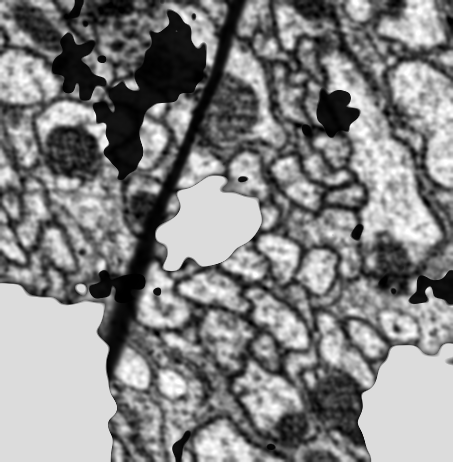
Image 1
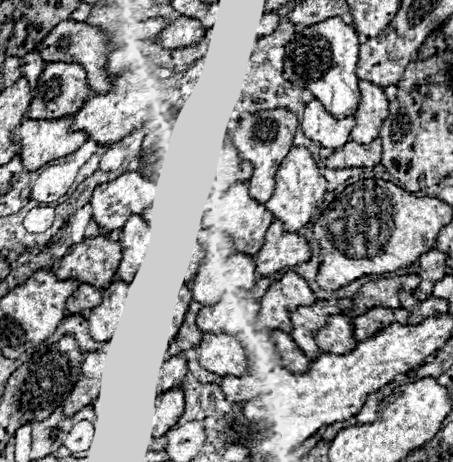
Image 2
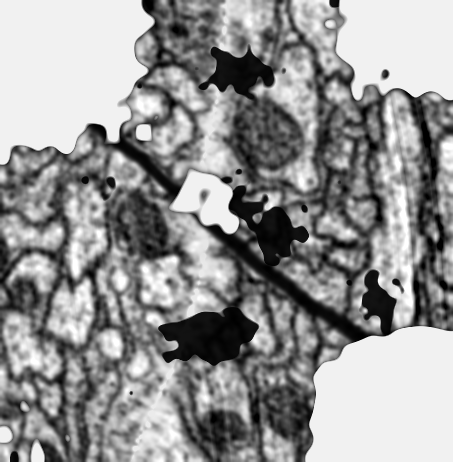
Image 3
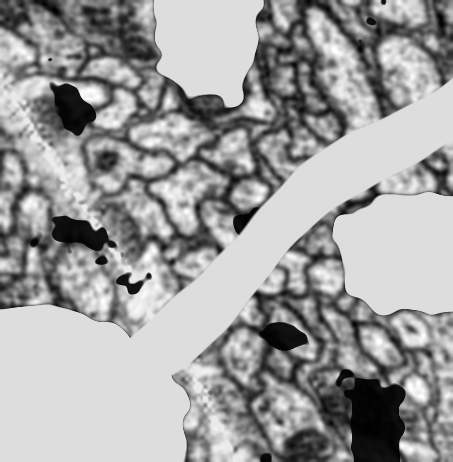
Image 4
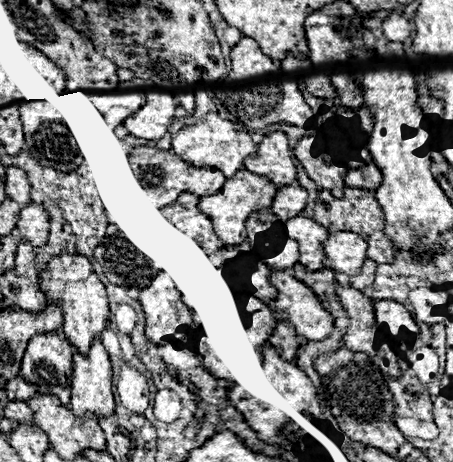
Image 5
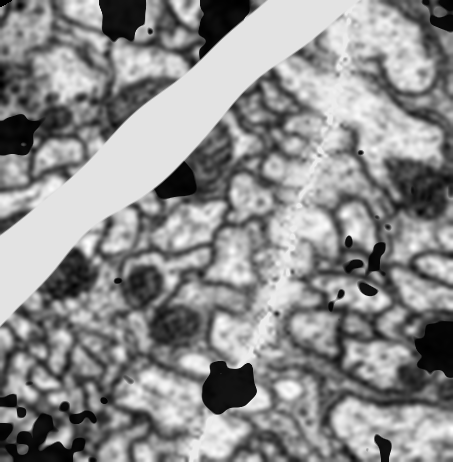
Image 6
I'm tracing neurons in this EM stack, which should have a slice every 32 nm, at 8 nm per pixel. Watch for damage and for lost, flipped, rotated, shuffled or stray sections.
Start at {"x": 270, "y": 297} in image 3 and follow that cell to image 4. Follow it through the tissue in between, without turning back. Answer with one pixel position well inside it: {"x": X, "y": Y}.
{"x": 307, "y": 307}

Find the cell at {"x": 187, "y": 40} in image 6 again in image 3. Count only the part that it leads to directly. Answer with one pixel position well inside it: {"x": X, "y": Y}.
{"x": 339, "y": 94}

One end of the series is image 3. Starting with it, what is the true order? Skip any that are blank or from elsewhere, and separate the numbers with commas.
3, 4, 5, 2, 1, 6

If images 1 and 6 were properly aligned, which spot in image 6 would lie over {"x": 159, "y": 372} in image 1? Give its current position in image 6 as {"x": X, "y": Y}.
{"x": 275, "y": 387}

